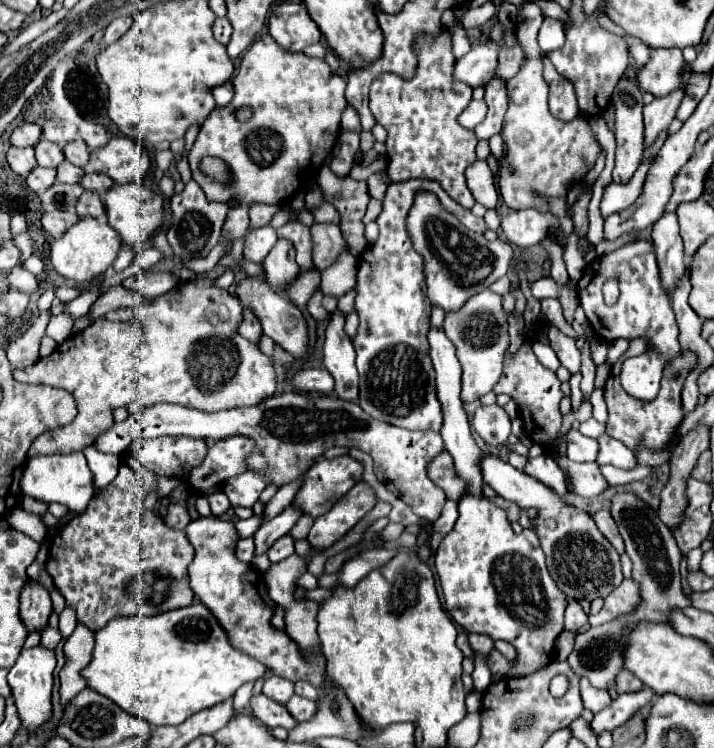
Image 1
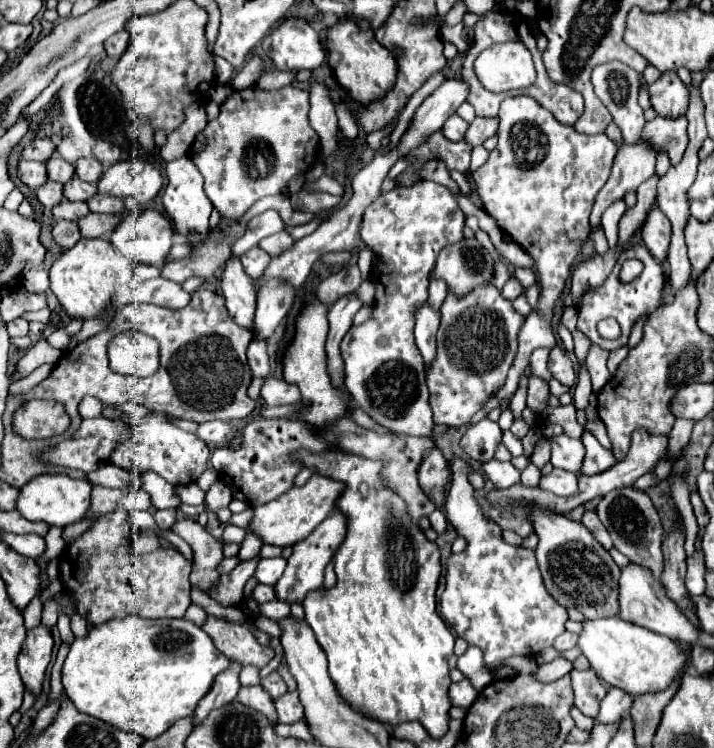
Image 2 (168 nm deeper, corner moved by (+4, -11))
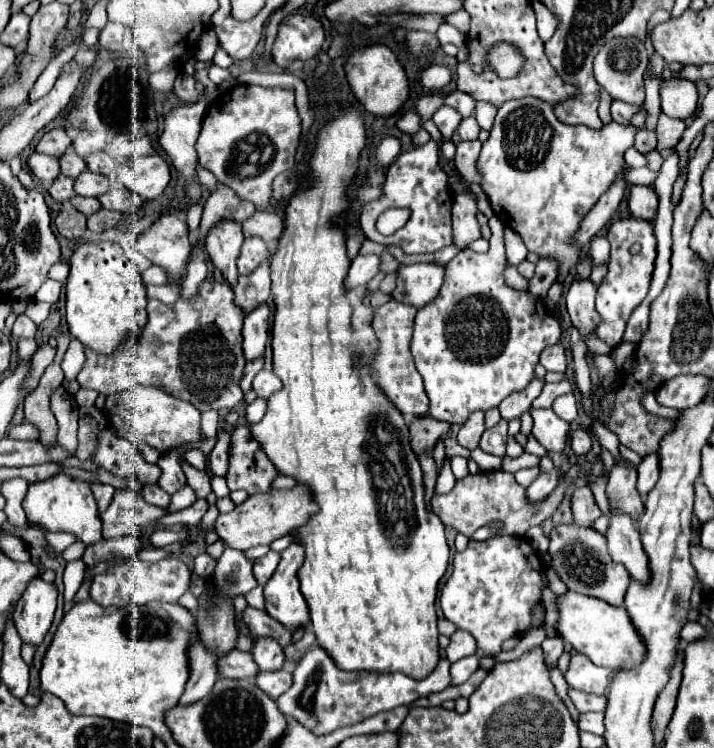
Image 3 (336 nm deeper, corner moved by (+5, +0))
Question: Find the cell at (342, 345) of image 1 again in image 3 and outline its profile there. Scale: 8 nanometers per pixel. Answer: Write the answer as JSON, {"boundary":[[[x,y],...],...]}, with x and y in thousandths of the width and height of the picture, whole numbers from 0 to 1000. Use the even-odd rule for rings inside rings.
{"boundary":[[[511,340],[511,342],[500,342],[492,350],[489,366],[483,372],[483,385],[486,388],[497,388],[500,382],[514,382],[514,377],[531,364],[531,342],[525,340]]]}

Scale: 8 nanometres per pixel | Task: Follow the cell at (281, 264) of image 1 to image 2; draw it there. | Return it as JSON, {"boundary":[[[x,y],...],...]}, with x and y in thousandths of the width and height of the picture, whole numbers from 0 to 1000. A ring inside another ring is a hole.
{"boundary":[[[378,376],[361,392],[361,410],[356,424],[356,453],[373,456],[387,434],[401,424],[412,402],[412,386],[395,376]]]}

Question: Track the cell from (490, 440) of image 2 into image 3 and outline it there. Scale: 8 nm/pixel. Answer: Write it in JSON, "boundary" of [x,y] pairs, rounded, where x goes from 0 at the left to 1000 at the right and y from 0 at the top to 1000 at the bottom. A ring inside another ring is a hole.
{"boundary":[[[665,549],[646,570],[640,580],[640,591],[657,602],[665,602],[671,596],[676,578],[679,578],[679,553],[676,549]]]}

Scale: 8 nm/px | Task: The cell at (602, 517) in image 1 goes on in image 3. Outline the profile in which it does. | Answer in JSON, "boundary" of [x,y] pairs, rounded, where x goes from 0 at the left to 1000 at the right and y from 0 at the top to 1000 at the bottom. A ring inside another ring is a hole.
{"boundary":[[[825,650],[808,652],[800,666],[800,682],[805,690],[805,698],[811,703],[831,703],[833,695],[842,690],[842,682],[831,666],[831,658]]]}

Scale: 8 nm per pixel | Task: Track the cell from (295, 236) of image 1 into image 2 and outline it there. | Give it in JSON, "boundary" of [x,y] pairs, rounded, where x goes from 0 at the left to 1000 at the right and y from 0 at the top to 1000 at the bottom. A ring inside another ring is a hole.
{"boundary":[[[392,309],[392,311],[387,311],[387,314],[378,314],[378,317],[367,320],[361,328],[364,328],[378,344],[384,344],[384,341],[392,341],[395,336],[401,336],[409,325],[412,325],[409,317],[406,317],[401,309]]]}

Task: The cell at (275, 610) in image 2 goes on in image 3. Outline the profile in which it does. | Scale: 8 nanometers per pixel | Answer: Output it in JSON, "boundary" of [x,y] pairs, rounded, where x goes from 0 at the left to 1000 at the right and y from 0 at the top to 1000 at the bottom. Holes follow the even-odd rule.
{"boundary":[[[360,783],[360,786],[354,786],[352,791],[346,791],[343,794],[343,799],[346,799],[346,805],[349,805],[349,810],[354,810],[354,813],[360,813],[360,816],[371,816],[371,807],[368,807],[368,783]]]}

